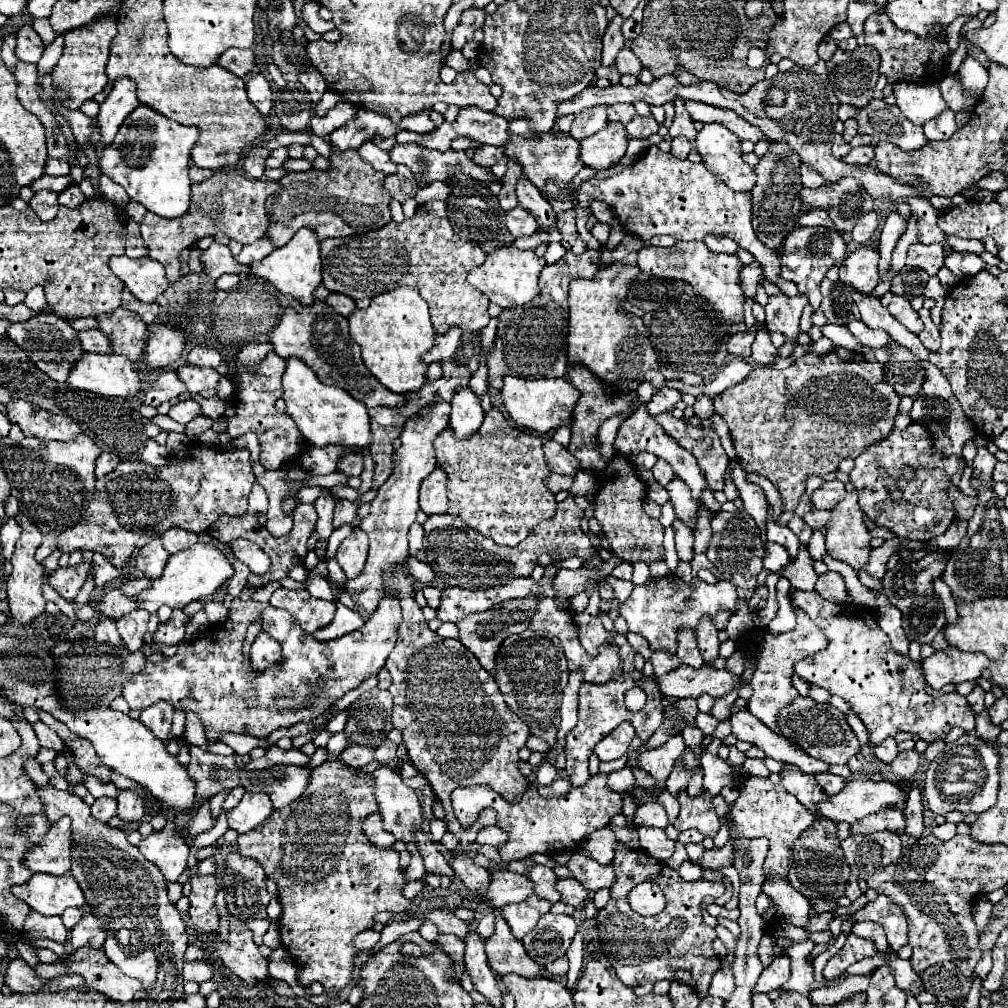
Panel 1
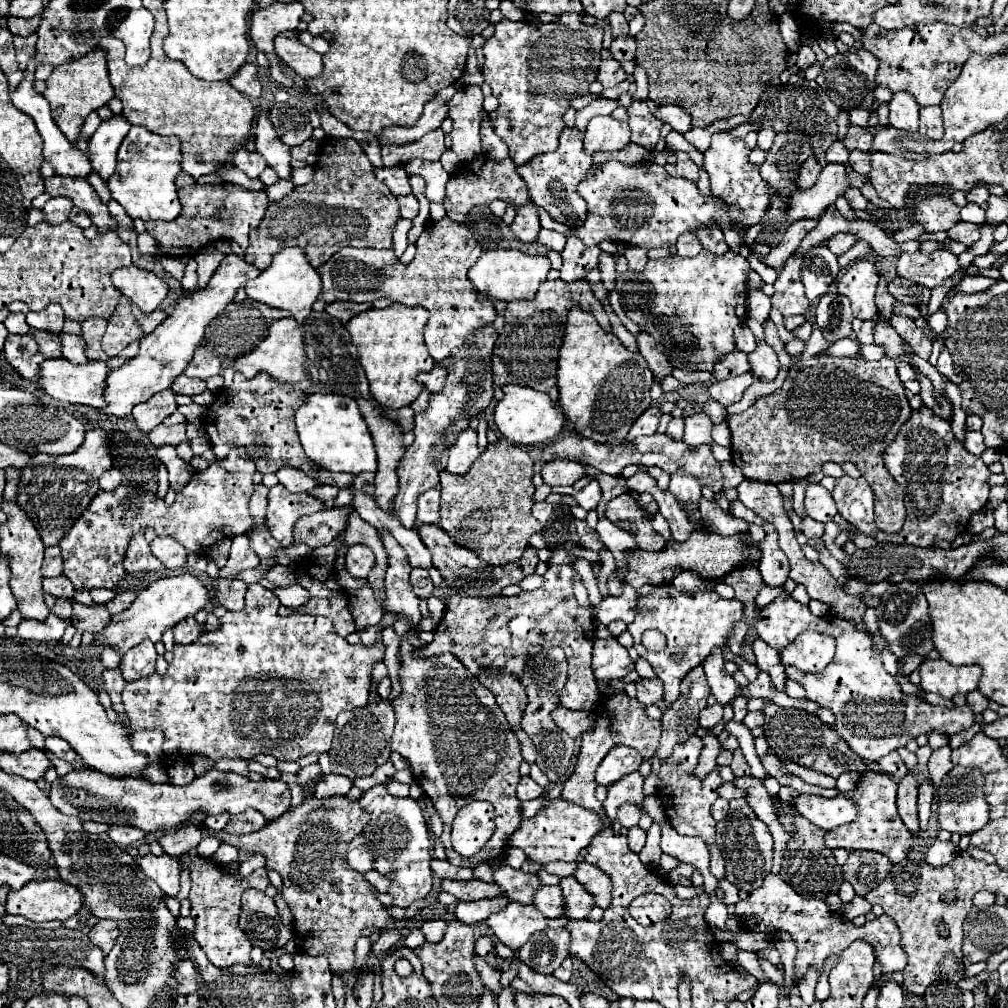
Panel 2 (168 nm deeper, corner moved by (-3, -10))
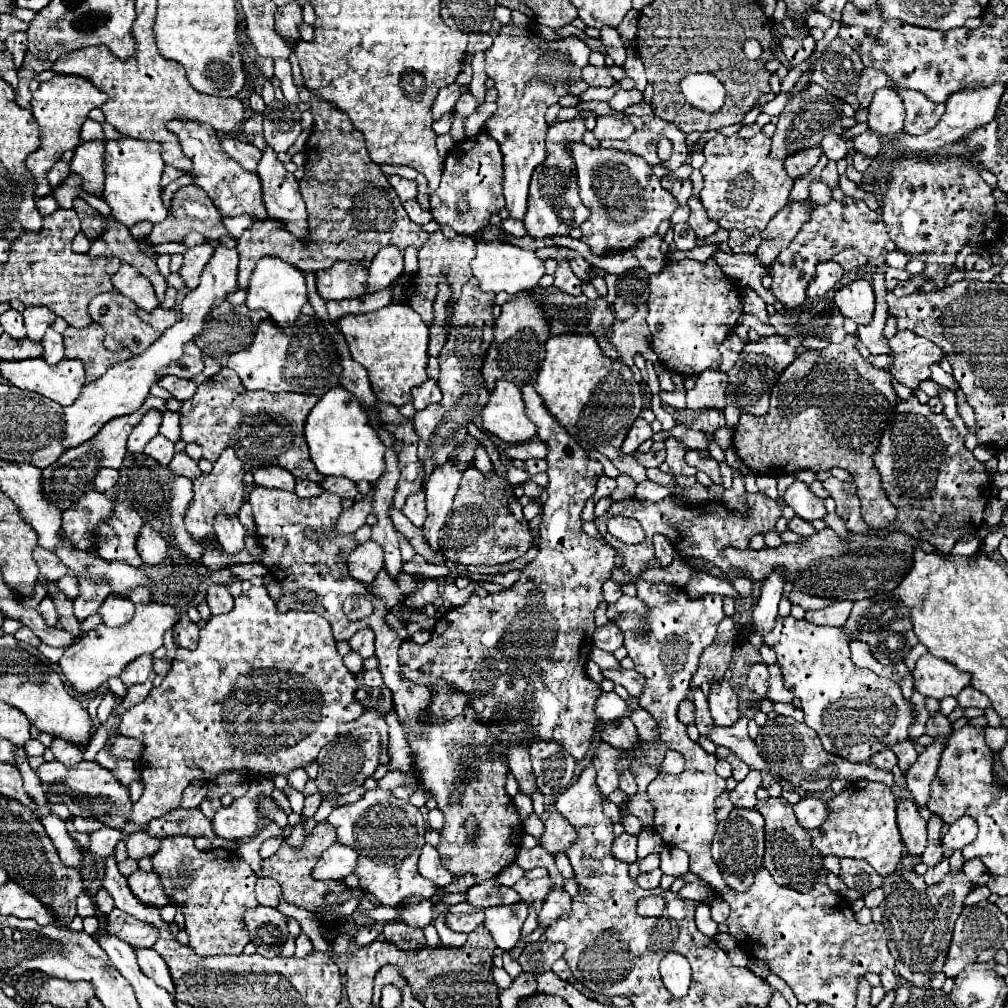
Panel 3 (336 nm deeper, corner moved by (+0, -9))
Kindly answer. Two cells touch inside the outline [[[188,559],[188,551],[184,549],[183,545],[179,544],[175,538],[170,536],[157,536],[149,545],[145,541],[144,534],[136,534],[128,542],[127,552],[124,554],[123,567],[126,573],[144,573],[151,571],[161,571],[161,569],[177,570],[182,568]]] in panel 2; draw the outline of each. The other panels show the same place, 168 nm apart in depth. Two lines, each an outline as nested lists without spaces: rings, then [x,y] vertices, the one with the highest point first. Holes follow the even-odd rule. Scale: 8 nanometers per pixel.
[[[136,534],[128,542],[127,552],[124,554],[123,567],[126,573],[144,573],[161,571],[165,565],[151,553],[150,545],[145,541],[144,534]]]
[[[157,536],[150,545],[151,553],[166,569],[177,570],[188,563],[188,551],[170,536]]]

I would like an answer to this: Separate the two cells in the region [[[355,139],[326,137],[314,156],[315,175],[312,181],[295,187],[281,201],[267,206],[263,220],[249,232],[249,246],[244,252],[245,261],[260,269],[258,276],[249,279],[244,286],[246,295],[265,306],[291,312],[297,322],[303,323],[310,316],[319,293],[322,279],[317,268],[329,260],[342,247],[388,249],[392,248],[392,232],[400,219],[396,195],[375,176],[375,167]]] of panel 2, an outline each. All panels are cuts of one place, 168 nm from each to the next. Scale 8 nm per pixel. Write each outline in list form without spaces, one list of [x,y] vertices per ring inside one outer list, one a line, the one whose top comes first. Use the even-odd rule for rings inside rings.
[[[326,137],[314,156],[315,175],[312,181],[295,187],[281,201],[267,206],[263,220],[249,232],[249,246],[244,252],[245,261],[251,262],[263,271],[271,265],[275,253],[284,247],[300,247],[307,254],[309,263],[318,268],[337,253],[342,247],[388,249],[392,248],[392,232],[396,221],[400,219],[400,209],[396,195],[387,185],[375,176],[375,167],[355,139]]]
[[[284,247],[275,253],[267,269],[260,271],[257,277],[247,280],[244,288],[251,300],[291,312],[297,322],[303,323],[310,316],[312,305],[319,298],[322,279],[320,279],[317,268],[309,263],[307,254],[302,251],[302,248]]]

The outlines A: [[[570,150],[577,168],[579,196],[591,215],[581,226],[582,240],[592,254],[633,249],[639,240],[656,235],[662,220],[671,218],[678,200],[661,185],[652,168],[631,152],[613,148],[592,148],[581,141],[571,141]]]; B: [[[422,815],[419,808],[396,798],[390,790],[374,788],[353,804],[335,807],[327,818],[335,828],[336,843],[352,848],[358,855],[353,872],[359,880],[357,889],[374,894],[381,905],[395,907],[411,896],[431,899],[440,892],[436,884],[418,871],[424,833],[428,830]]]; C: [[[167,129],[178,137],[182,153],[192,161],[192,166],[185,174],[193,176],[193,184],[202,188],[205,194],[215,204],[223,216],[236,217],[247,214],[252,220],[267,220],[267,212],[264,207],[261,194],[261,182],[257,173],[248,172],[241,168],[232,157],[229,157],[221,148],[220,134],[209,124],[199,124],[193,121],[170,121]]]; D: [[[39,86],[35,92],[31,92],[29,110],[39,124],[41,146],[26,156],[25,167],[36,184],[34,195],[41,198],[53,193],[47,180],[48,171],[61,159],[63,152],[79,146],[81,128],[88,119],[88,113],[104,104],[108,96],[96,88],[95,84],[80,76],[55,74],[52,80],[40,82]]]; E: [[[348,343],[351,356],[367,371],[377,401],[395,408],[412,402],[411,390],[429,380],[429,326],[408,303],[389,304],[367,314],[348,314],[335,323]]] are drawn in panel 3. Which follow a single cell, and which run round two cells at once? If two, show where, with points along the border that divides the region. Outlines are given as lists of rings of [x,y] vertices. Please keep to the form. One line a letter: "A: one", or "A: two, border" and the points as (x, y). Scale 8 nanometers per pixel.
A: one
B: one
C: one
D: one
E: one

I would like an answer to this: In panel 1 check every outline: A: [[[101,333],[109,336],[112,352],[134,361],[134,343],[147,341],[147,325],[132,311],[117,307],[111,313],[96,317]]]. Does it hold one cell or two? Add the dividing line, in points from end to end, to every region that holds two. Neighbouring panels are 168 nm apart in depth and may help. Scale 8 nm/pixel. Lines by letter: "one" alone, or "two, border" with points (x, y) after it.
A: one

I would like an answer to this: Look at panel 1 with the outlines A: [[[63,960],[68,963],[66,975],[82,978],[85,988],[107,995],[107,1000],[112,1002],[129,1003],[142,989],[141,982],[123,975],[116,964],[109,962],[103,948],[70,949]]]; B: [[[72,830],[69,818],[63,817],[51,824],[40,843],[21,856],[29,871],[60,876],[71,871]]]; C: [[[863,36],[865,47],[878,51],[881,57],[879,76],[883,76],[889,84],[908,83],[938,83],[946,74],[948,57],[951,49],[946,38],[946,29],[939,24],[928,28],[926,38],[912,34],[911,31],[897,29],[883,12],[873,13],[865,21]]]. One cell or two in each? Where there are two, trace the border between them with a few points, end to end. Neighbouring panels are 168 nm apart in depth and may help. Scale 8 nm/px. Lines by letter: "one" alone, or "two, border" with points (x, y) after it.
A: one
B: one
C: one

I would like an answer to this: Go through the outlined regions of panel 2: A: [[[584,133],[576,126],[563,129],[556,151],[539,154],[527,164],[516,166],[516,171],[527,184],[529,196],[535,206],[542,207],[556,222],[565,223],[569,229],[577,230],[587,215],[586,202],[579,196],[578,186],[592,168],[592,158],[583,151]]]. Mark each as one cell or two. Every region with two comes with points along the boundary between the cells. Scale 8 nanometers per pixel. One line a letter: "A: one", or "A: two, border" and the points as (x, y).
A: one

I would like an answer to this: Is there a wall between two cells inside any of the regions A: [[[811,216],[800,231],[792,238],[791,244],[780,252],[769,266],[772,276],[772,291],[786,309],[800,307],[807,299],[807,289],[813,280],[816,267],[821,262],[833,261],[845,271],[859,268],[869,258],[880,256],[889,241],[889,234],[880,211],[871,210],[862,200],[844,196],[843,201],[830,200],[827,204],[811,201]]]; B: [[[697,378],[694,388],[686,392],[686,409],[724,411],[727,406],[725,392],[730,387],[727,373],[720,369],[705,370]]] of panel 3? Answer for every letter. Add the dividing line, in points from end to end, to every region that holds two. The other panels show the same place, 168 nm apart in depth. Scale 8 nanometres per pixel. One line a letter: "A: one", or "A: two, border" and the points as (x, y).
A: two, border (868, 258), (860, 251), (849, 247), (842, 249), (833, 260)
B: one

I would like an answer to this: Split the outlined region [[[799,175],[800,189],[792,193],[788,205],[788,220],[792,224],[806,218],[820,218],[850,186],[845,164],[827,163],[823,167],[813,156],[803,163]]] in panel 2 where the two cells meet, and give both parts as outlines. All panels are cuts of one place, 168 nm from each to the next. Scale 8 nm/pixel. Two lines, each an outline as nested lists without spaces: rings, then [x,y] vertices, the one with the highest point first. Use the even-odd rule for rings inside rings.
[[[813,156],[809,157],[807,161],[801,166],[801,171],[799,173],[798,186],[800,189],[809,189],[813,186],[819,175],[821,174],[822,166],[818,163]]]
[[[827,163],[822,166],[817,182],[809,189],[792,193],[788,205],[790,223],[806,218],[820,218],[828,208],[833,208],[840,195],[849,189],[849,173],[845,164]]]

